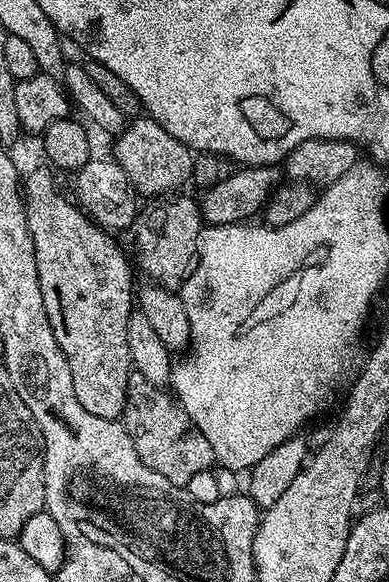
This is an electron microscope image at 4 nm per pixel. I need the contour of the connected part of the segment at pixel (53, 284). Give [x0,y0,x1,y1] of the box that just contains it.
[21,169,133,421]

